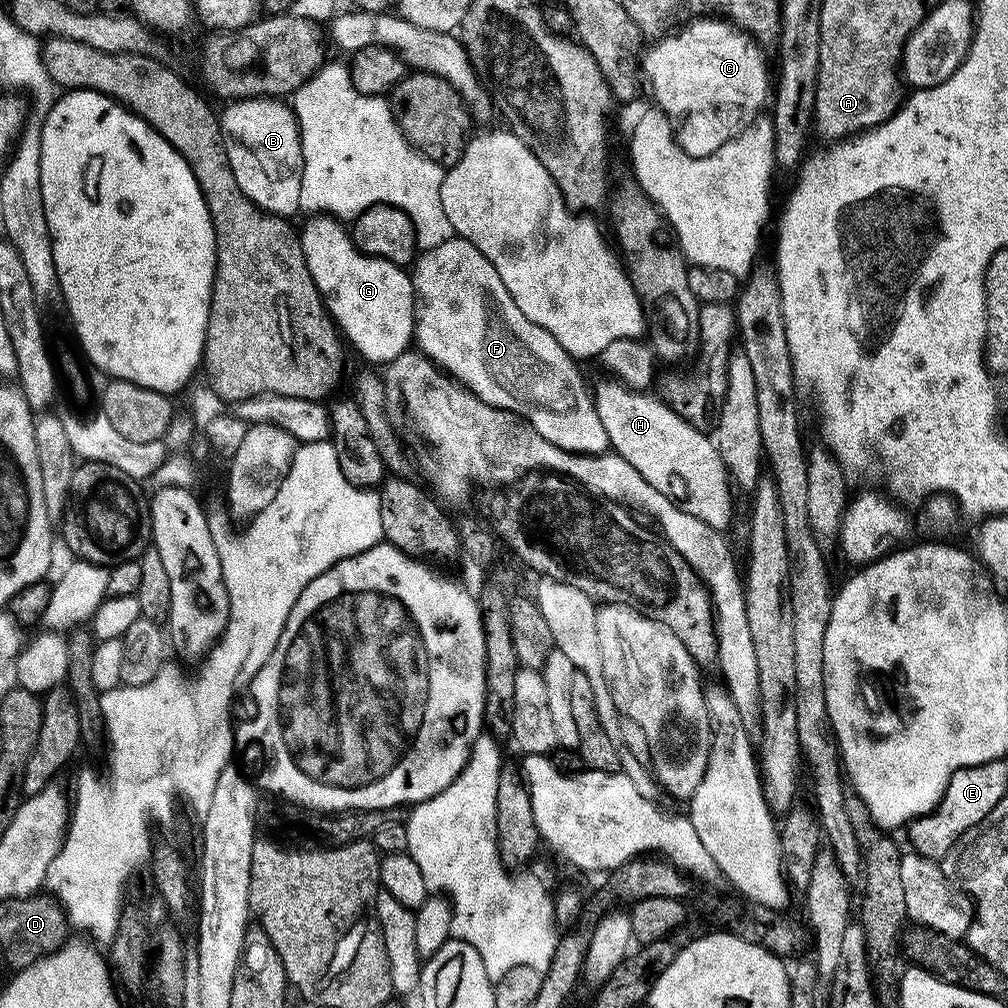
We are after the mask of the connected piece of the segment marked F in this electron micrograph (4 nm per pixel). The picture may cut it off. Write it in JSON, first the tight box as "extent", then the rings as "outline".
{"extent":[410,235,609,456],"outline":[[[453,235],[451,240],[442,242],[442,246],[421,251],[411,265],[410,275],[416,295],[414,344],[419,351],[482,398],[482,402],[524,417],[542,438],[546,438],[546,442],[554,442],[554,446],[562,446],[562,450],[582,452],[586,456],[609,451],[606,429],[602,427],[602,418],[598,418],[593,393],[584,385],[584,376],[574,365],[577,363],[554,334],[542,330],[542,326],[530,322],[530,318],[518,310],[510,290],[506,290],[502,278],[498,278],[498,270],[494,270],[494,262],[490,262],[478,246]]]}

